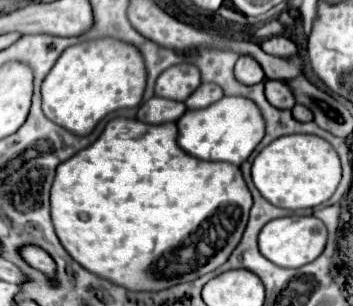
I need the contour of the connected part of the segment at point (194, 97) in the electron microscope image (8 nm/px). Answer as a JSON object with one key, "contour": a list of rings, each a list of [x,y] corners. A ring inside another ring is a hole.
{"contour":[[[202,83],[202,85],[184,101],[184,105],[186,105],[188,109],[204,109],[204,107],[216,103],[216,101],[222,99],[222,97],[224,97],[224,93],[222,93],[222,89],[220,89],[216,83]]]}

